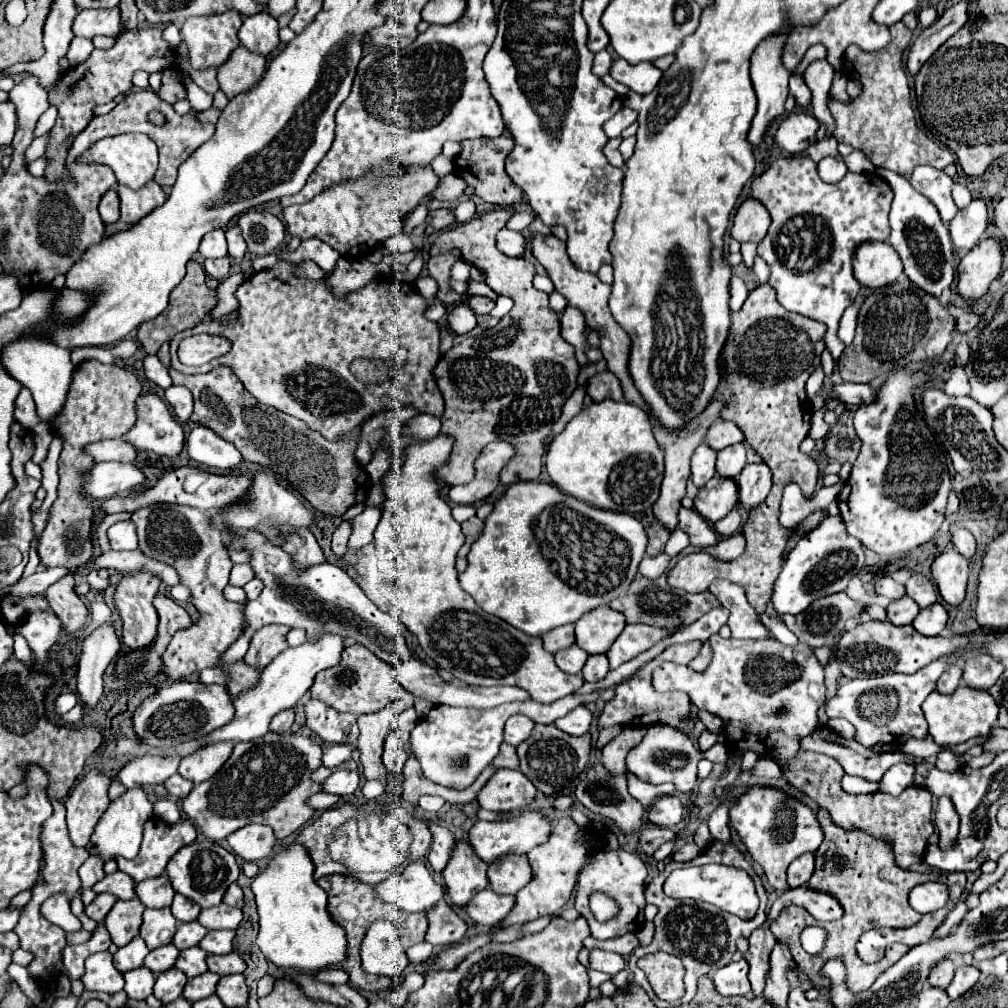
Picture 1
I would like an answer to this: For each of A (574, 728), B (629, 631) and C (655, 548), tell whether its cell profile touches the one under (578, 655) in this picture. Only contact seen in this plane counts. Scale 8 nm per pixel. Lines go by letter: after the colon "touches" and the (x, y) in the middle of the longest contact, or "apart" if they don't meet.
A: apart
B: apart
C: apart

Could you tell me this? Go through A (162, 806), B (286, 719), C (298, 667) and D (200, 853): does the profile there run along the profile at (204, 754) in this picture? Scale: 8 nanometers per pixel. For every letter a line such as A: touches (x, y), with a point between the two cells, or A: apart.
A: apart
B: apart
C: touches (217, 741)
D: apart

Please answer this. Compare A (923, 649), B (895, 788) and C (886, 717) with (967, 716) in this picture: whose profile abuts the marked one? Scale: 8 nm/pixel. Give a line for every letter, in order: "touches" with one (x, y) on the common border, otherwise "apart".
A: apart
B: apart
C: touches (923, 711)

